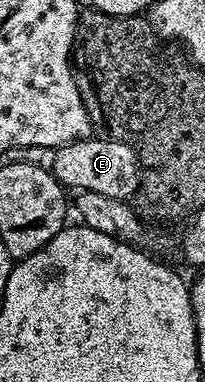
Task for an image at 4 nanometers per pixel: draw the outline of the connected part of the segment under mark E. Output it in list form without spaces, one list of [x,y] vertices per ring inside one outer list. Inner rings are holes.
[[[103,138],[96,140],[76,140],[73,144],[64,144],[55,149],[56,156],[50,163],[50,171],[65,189],[79,190],[80,192],[93,192],[94,194],[106,194],[106,198],[127,201],[128,196],[137,195],[142,184],[142,169],[140,161],[136,158],[136,152],[124,143],[123,140],[115,138]]]

